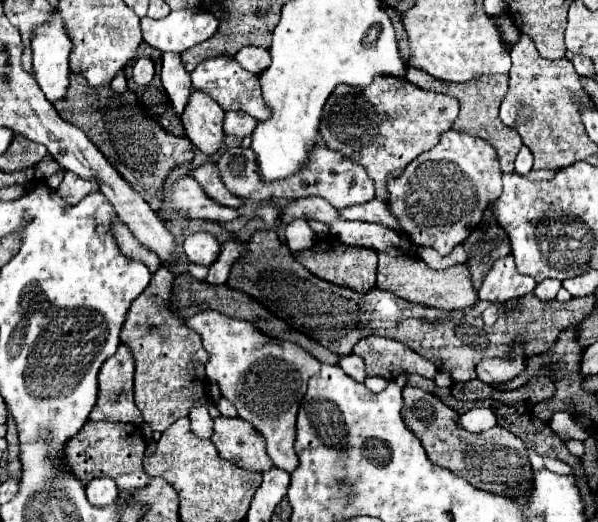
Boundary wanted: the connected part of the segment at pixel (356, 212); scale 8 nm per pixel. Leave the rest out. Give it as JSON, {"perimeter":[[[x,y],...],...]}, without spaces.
{"perimeter":[[[370,200],[368,204],[350,206],[350,208],[341,209],[339,212],[345,220],[366,220],[366,222],[378,222],[378,224],[382,224],[382,226],[386,226],[386,228],[396,230],[402,238],[410,240],[410,236],[400,228],[398,218],[390,212],[390,208],[388,208],[388,204],[386,204],[386,202]]]}

